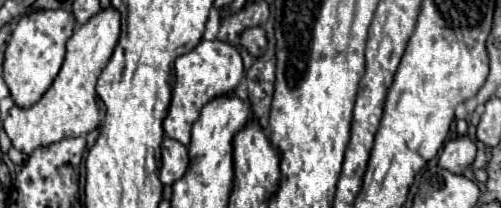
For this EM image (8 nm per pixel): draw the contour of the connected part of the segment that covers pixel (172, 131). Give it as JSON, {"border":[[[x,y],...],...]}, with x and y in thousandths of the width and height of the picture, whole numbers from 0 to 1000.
{"border":[[[401,197],[385,245],[353,274],[349,293],[349,428],[345,428],[345,476],[337,505],[337,543],[333,572],[325,582],[325,620],[333,639],[333,659],[365,688],[369,707],[377,697],[381,668],[381,611],[393,582],[401,524],[425,486],[429,466],[441,457],[461,457],[481,370],[485,370],[485,293],[481,264],[473,245],[473,226],[465,226],[461,207],[449,197]]]}

